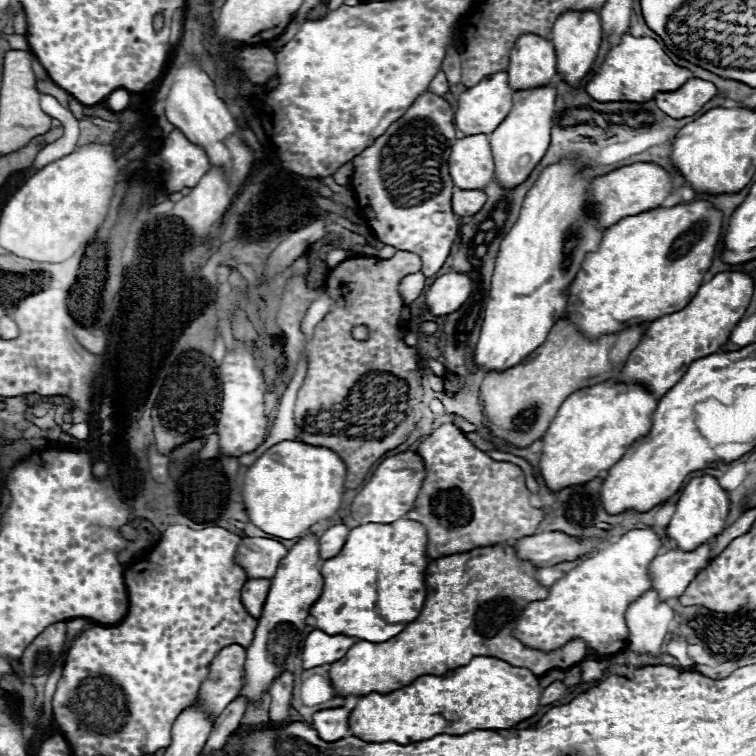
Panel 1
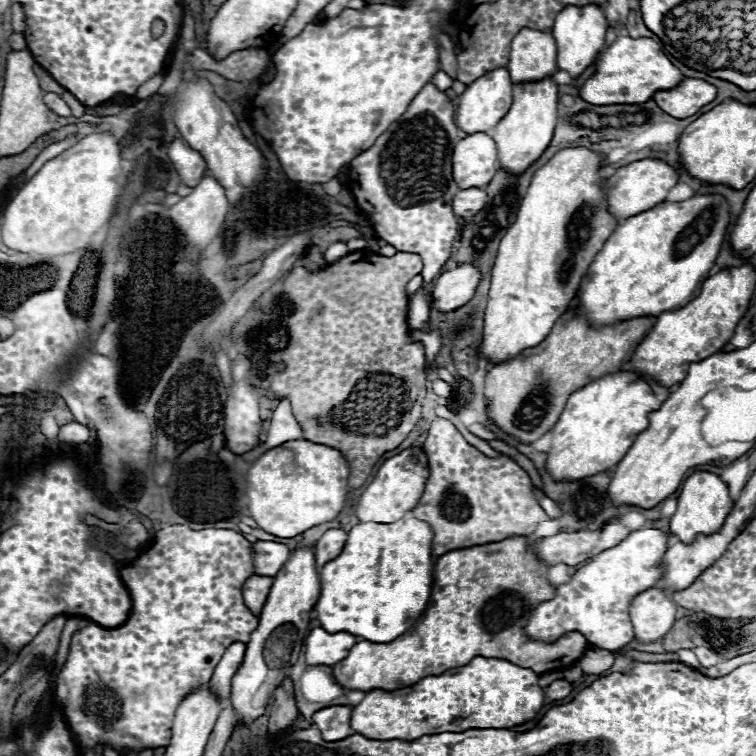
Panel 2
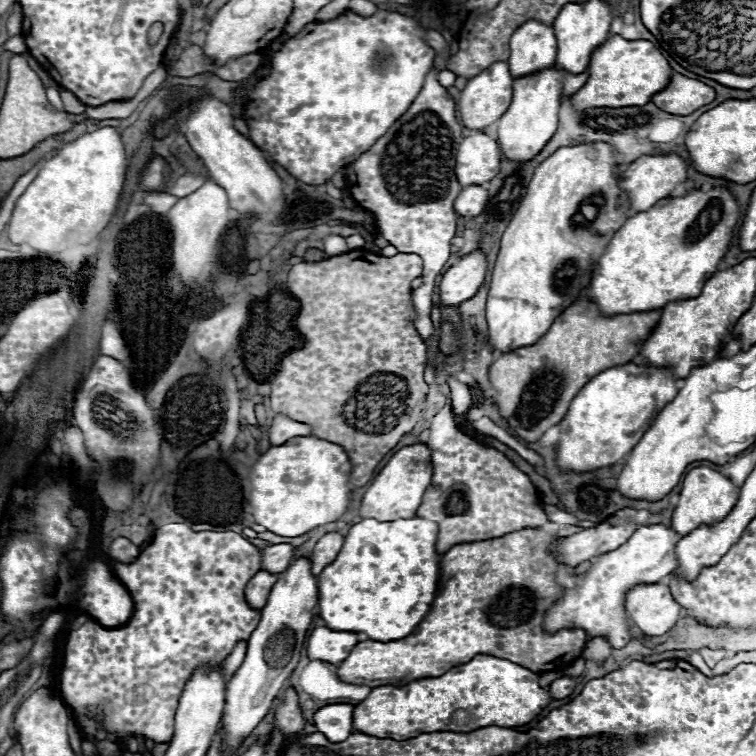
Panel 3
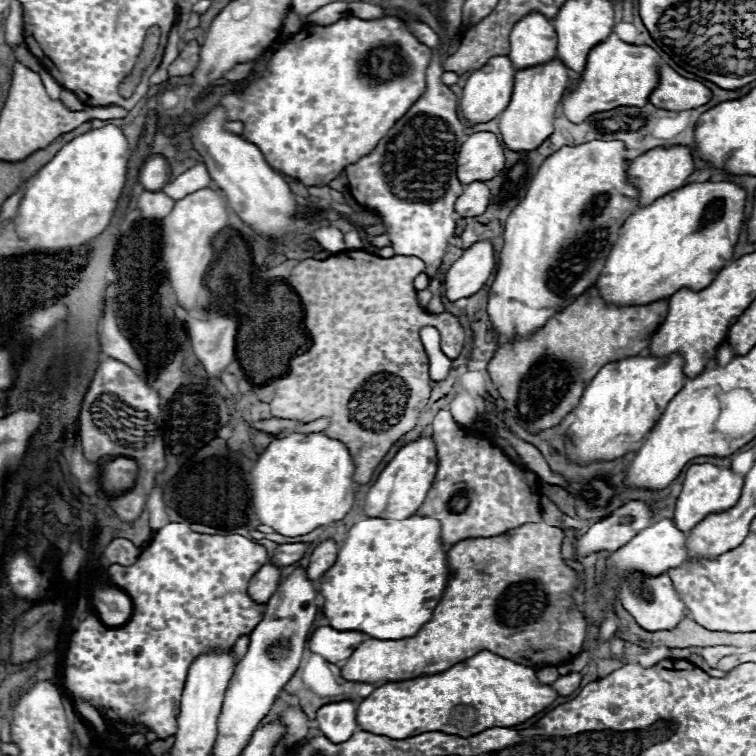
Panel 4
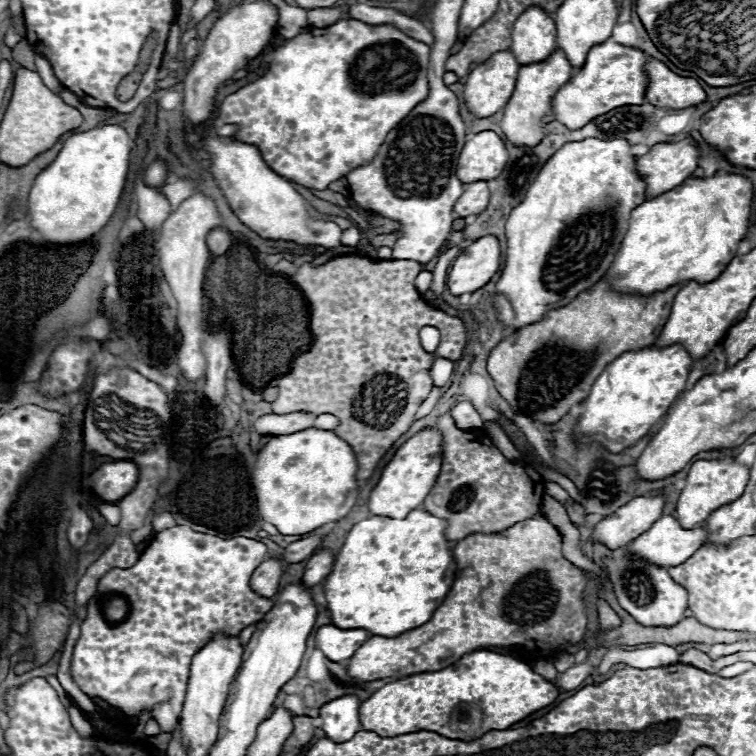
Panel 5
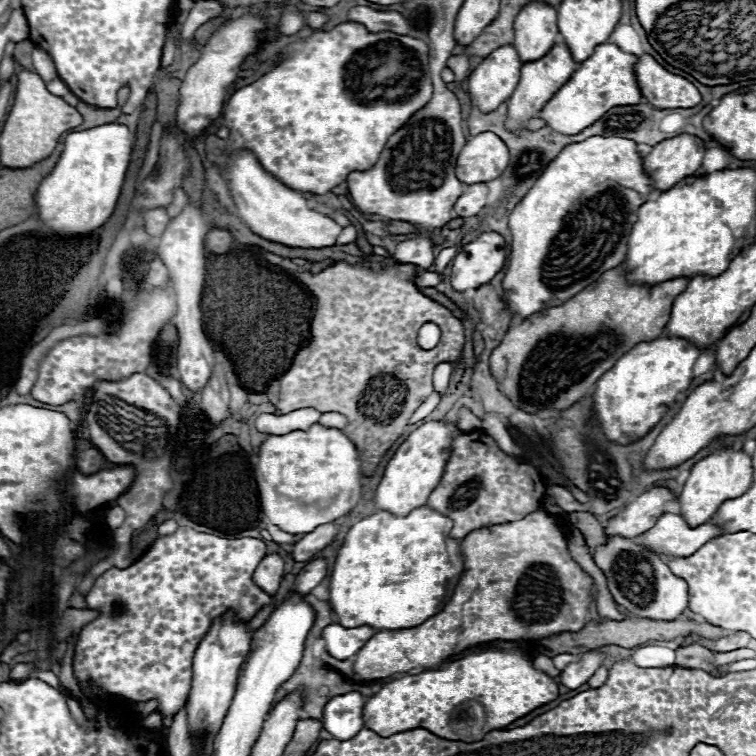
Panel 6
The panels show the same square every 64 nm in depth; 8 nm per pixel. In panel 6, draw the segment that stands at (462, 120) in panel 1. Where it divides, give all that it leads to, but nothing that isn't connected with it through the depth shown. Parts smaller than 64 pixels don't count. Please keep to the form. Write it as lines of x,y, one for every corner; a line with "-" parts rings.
502,46
486,56
468,76
468,94
480,112
488,114
506,102
520,78
522,62
514,46

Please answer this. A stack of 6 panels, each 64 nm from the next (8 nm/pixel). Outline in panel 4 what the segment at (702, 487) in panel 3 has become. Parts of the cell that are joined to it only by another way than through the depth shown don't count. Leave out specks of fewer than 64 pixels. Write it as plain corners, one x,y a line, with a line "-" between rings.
712,464
690,466
686,472
686,478
684,478
684,484
682,484
682,492
676,500
674,524
682,532
690,532
698,522
708,518
710,514
720,514
722,510
728,510
730,506
734,506
734,502
738,502
738,498
740,498
742,486
744,486
744,478
734,474
732,470
718,468

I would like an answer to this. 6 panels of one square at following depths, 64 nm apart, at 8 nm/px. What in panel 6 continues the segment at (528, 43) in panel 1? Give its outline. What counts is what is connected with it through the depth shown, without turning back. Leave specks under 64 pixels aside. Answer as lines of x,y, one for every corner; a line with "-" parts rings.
530,2
514,20
514,42
522,62
534,62
556,44
556,8
544,2

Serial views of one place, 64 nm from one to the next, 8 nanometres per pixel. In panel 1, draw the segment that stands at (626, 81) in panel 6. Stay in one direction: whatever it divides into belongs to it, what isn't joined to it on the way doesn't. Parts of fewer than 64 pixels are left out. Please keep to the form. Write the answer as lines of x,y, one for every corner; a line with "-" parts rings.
626,34
622,36
622,42
608,52
600,72
586,84
586,92
598,102
648,102
656,92
676,90
690,78
694,78
694,74
674,64
674,60
656,40
648,36
636,38

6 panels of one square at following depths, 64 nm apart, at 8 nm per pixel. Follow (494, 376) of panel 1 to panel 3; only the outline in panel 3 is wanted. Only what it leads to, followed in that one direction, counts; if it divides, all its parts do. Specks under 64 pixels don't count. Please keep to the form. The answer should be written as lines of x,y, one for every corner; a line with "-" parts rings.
586,298
576,300
572,306
568,306
550,326
550,330
532,346
518,348
508,354
500,354
496,362
490,366
488,380
490,388
494,390
494,406
502,420
508,422
508,426
520,436
524,442
536,442
548,428
556,426
566,410
570,400
580,392
580,388
600,374
602,370
622,366
630,362
642,348
644,340
650,336
652,328
658,324
662,310
654,312
634,312
634,314
618,314
612,318
604,318
594,304
590,304

